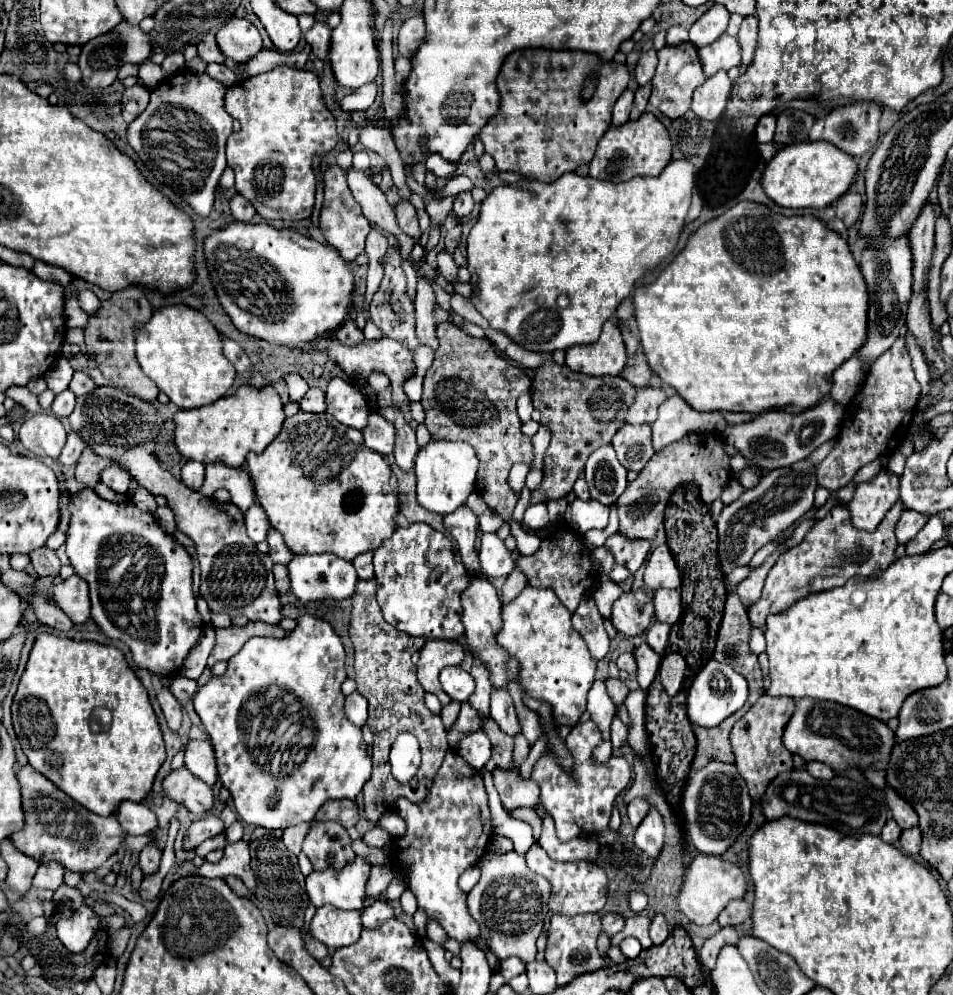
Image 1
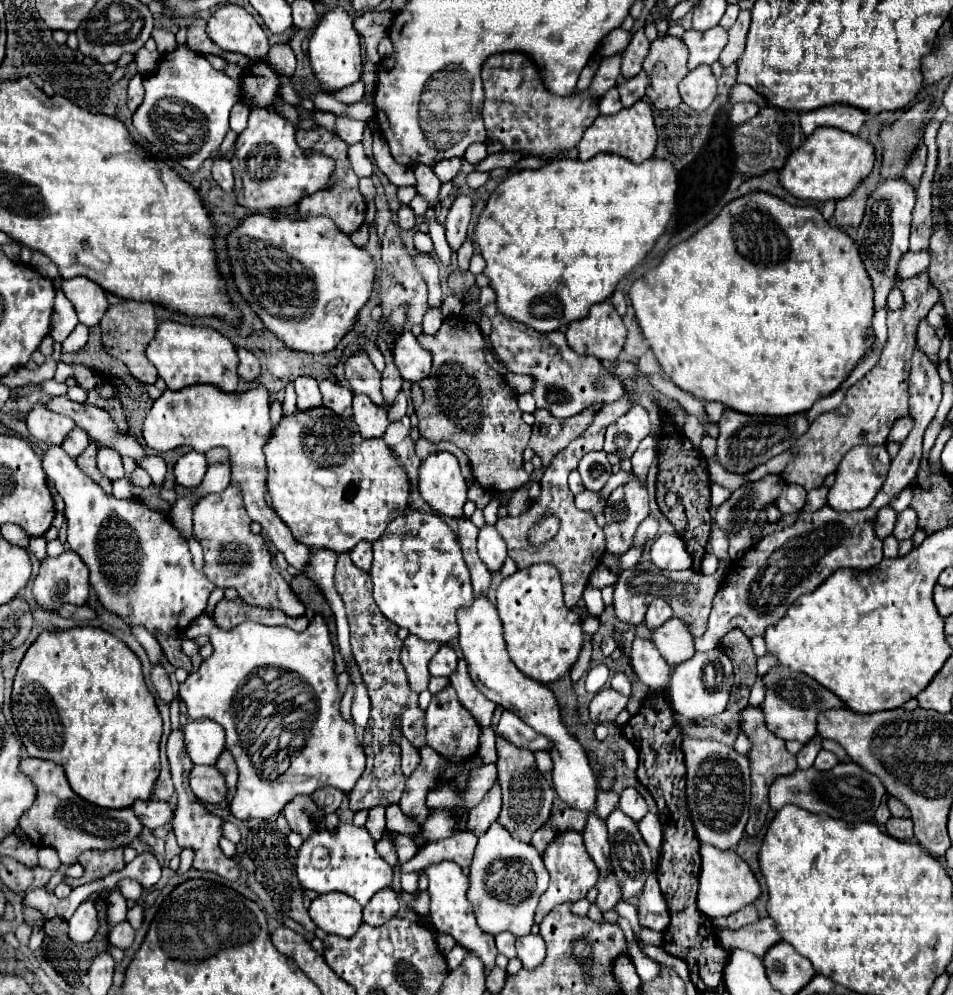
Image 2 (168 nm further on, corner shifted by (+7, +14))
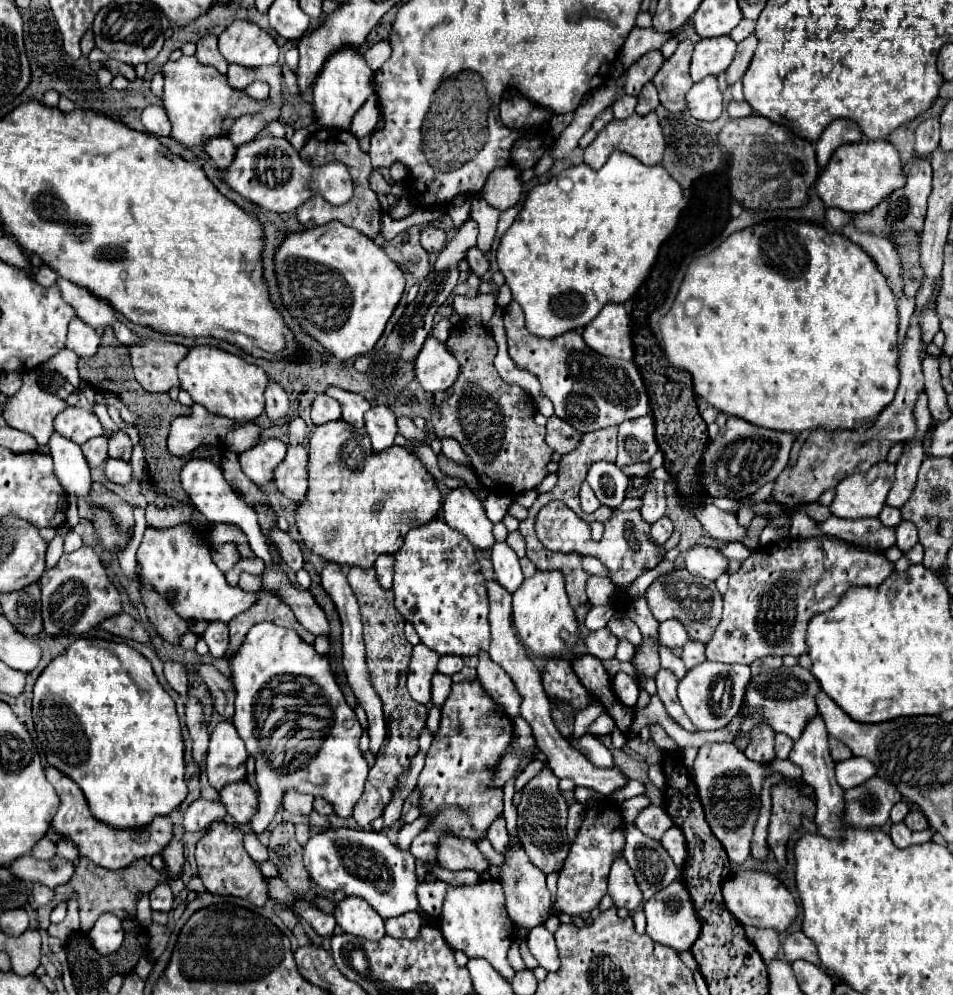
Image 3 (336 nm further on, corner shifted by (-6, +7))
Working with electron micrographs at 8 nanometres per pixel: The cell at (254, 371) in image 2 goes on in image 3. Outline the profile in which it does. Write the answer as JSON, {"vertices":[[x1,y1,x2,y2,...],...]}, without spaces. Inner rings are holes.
{"vertices":[[269,379,267,389,265,389,265,411,267,411,267,415,269,415,271,421,277,421,277,419,285,417,287,411,289,411,287,393,285,393,285,389,283,389,277,381,273,381,273,379]]}

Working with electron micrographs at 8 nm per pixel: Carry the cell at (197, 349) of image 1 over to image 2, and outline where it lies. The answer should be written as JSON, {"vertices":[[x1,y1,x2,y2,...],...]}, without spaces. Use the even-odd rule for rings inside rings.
{"vertices":[[160,322,158,332,154,340,146,348,148,360,156,366,158,376,166,382,170,390,180,390,184,386,194,386,194,384,212,384,224,392,236,392,238,390,238,356,234,344,224,338,220,332,212,328,202,328,202,326,182,326,178,322]]}

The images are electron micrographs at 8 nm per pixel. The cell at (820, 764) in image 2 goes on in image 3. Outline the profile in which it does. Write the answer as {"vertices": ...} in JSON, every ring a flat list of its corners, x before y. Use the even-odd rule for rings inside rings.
{"vertices":[[851,757,847,761,839,761,835,765,835,773,837,773,837,783,843,789,849,789,855,787,855,783,863,783,865,779,873,777,875,767,863,757]]}

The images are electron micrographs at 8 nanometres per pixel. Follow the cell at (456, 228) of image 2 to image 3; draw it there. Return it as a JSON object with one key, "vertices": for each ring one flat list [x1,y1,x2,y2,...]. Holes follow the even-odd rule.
{"vertices":[[471,247,471,249,467,251,467,263,469,263,471,271,473,271,477,277,483,277,483,275,487,273,487,269,489,269,489,261,487,261,487,257,479,251,479,247]]}

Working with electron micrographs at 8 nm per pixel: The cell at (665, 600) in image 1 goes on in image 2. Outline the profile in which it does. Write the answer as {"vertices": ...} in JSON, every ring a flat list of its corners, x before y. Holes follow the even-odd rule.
{"vertices":[[654,600,646,612,646,618,644,618,644,624,648,626,648,630,652,628,658,628,660,624,664,624,666,620,672,618,672,608,666,600]]}

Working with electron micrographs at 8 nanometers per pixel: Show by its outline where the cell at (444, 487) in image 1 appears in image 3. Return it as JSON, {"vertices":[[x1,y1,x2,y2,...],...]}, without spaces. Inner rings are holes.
{"vertices":[[461,485,451,489,443,497,441,515,449,527,463,533,475,547,493,547,493,523,487,519,483,503,469,487]]}

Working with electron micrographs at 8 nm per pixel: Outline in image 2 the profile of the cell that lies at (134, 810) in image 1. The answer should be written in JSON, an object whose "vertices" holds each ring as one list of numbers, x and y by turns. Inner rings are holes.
{"vertices":[[156,798,138,800,138,802,134,802,132,810,142,820,142,824,146,828,152,828,152,830,170,824,172,818,174,818,174,808,170,806,170,802,162,802,162,800,156,800]]}

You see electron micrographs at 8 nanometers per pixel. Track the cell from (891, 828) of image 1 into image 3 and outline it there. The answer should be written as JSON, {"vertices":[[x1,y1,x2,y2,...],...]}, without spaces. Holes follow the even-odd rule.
{"vertices":[[899,801,899,803,891,809,891,821,893,821,893,823,901,823,907,813,909,813,909,803,907,803,907,801]]}

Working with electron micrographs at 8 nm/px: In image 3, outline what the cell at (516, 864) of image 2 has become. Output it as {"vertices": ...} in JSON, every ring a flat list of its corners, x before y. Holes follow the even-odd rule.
{"vertices":[[509,841,509,847,505,849,503,857,505,857,505,863,499,865,499,883,501,883,503,895,505,895,507,917,511,919,511,923,517,929,525,929,525,931,545,925,545,921,549,917,549,909,551,909,551,893,545,885,545,873,529,861,529,857,519,841]]}

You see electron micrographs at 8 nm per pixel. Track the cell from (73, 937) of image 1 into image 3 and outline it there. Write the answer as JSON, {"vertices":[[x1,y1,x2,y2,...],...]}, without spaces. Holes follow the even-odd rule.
{"vertices":[[101,915,97,919,97,923,93,925,93,929,87,933,87,937,91,939,93,947,101,953,101,955,109,955,113,951,117,951,123,943,123,927,121,927,121,919,115,915]]}

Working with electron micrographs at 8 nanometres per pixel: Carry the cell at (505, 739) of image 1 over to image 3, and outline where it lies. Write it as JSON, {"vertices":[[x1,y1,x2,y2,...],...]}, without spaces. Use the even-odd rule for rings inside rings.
{"vertices":[[545,765,521,791,521,803,517,807,517,833,521,837,521,843,531,859,533,865,541,867,541,871,551,873,555,869,563,867,563,861,567,857,567,837,565,837,565,823,567,823,567,803,561,797,561,791,557,787,559,779,553,775,553,771]]}

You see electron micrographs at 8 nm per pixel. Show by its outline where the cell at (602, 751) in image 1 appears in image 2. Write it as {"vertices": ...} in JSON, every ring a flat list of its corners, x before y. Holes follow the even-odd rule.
{"vertices":[[616,808,608,816,606,826,608,826,608,834,610,834,610,846,612,846,612,866,614,866,616,880,622,888,622,898,624,900,634,898,636,894,642,892,646,878,650,874,654,874,654,870,656,870,652,856,650,856,650,848,644,844,644,838,640,836,638,826,624,812,620,812,620,808]]}

